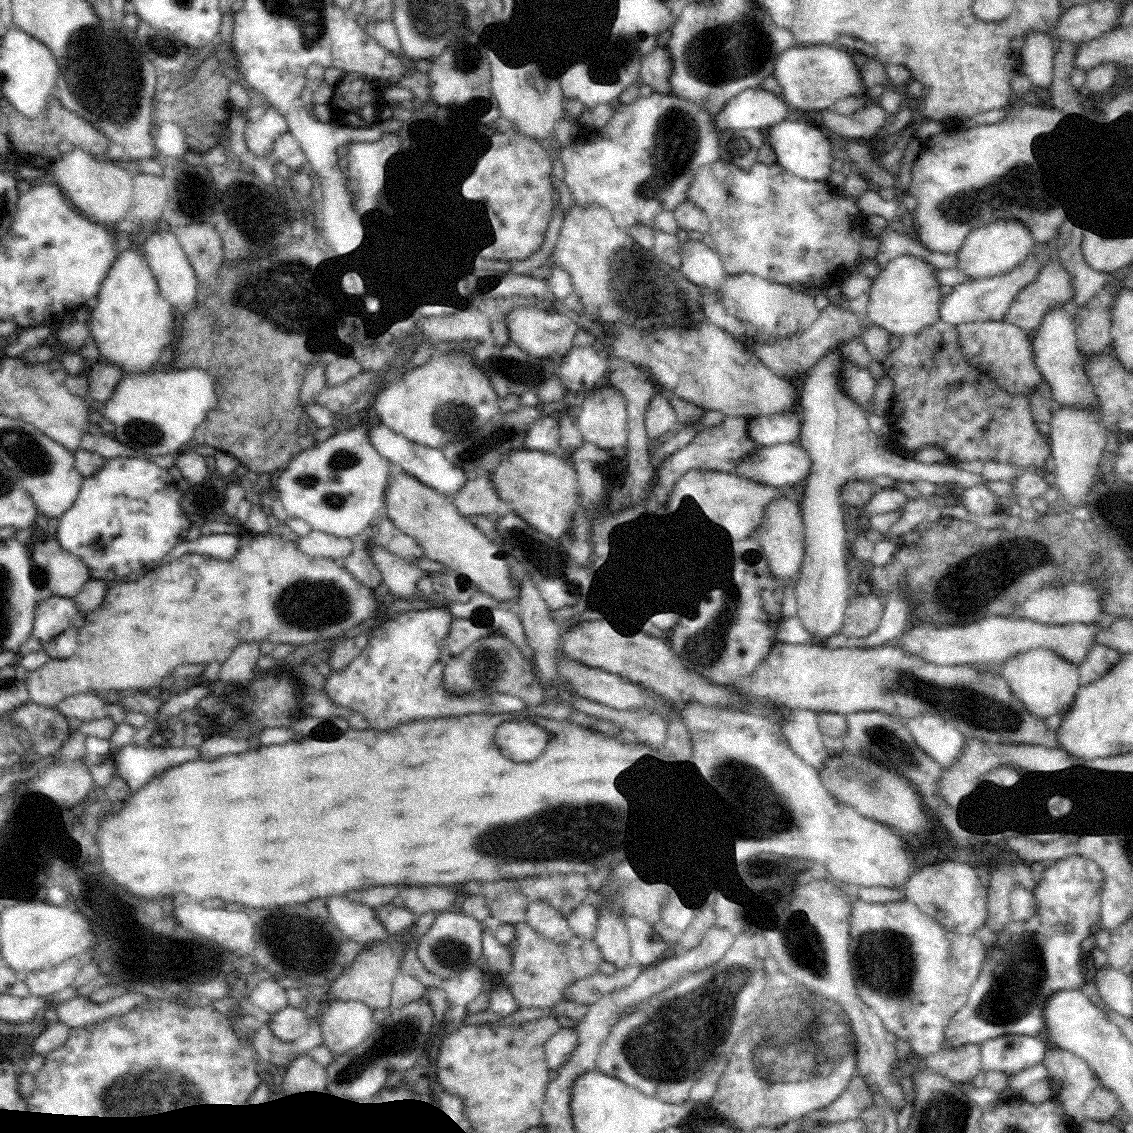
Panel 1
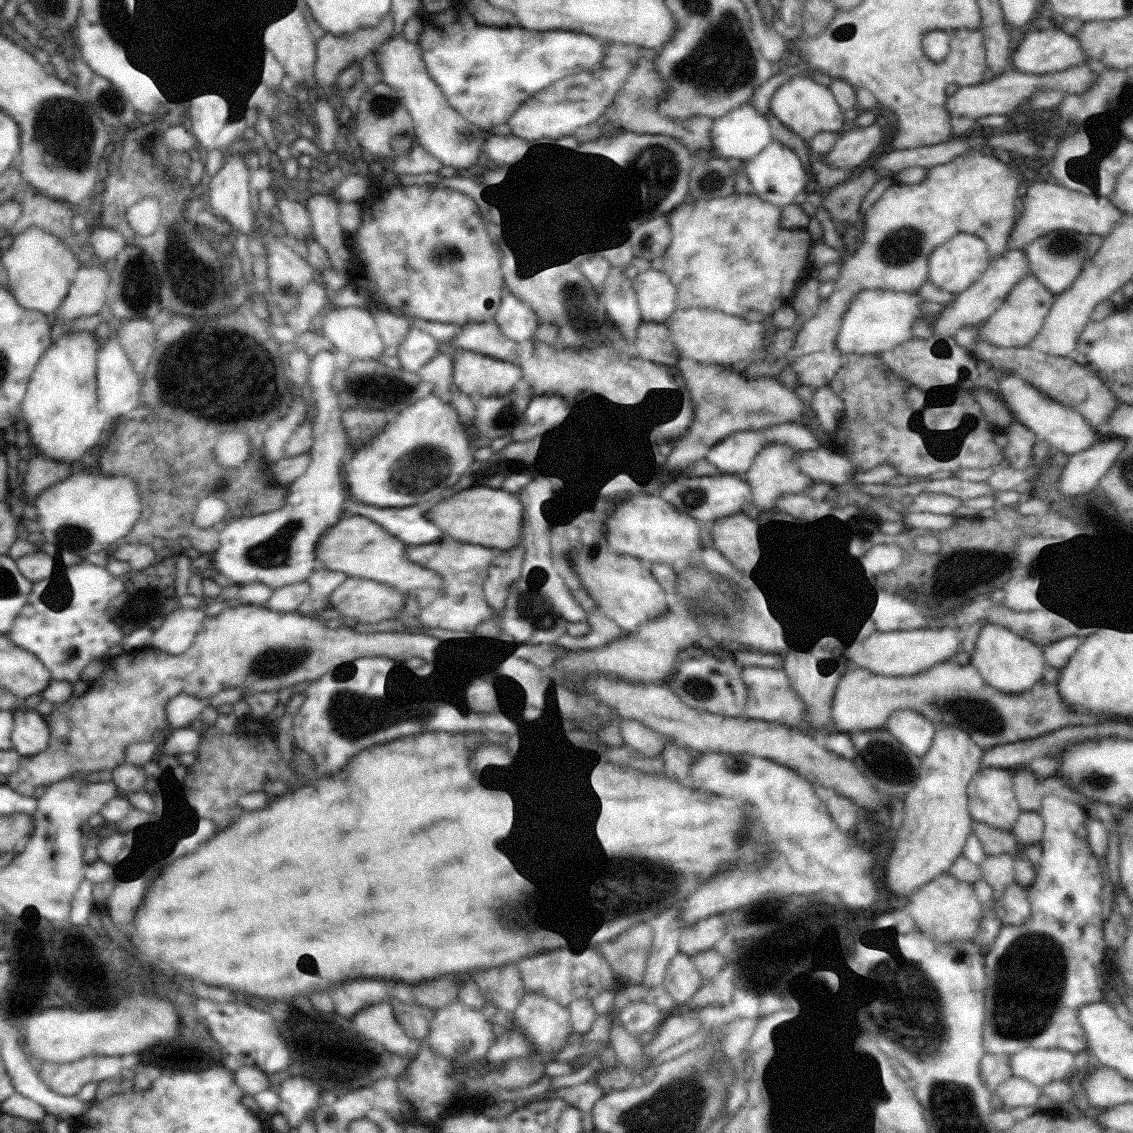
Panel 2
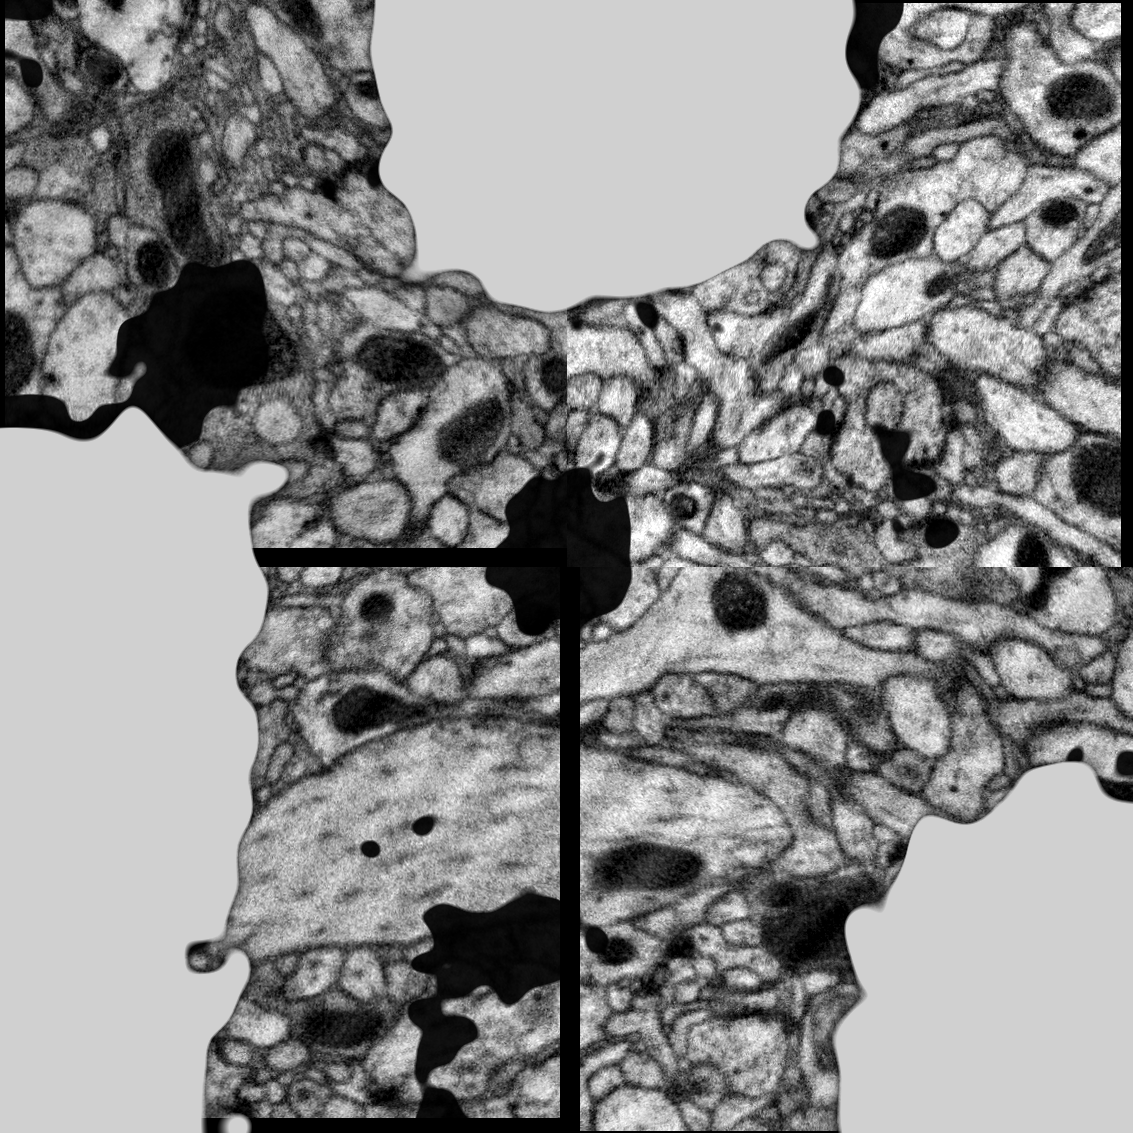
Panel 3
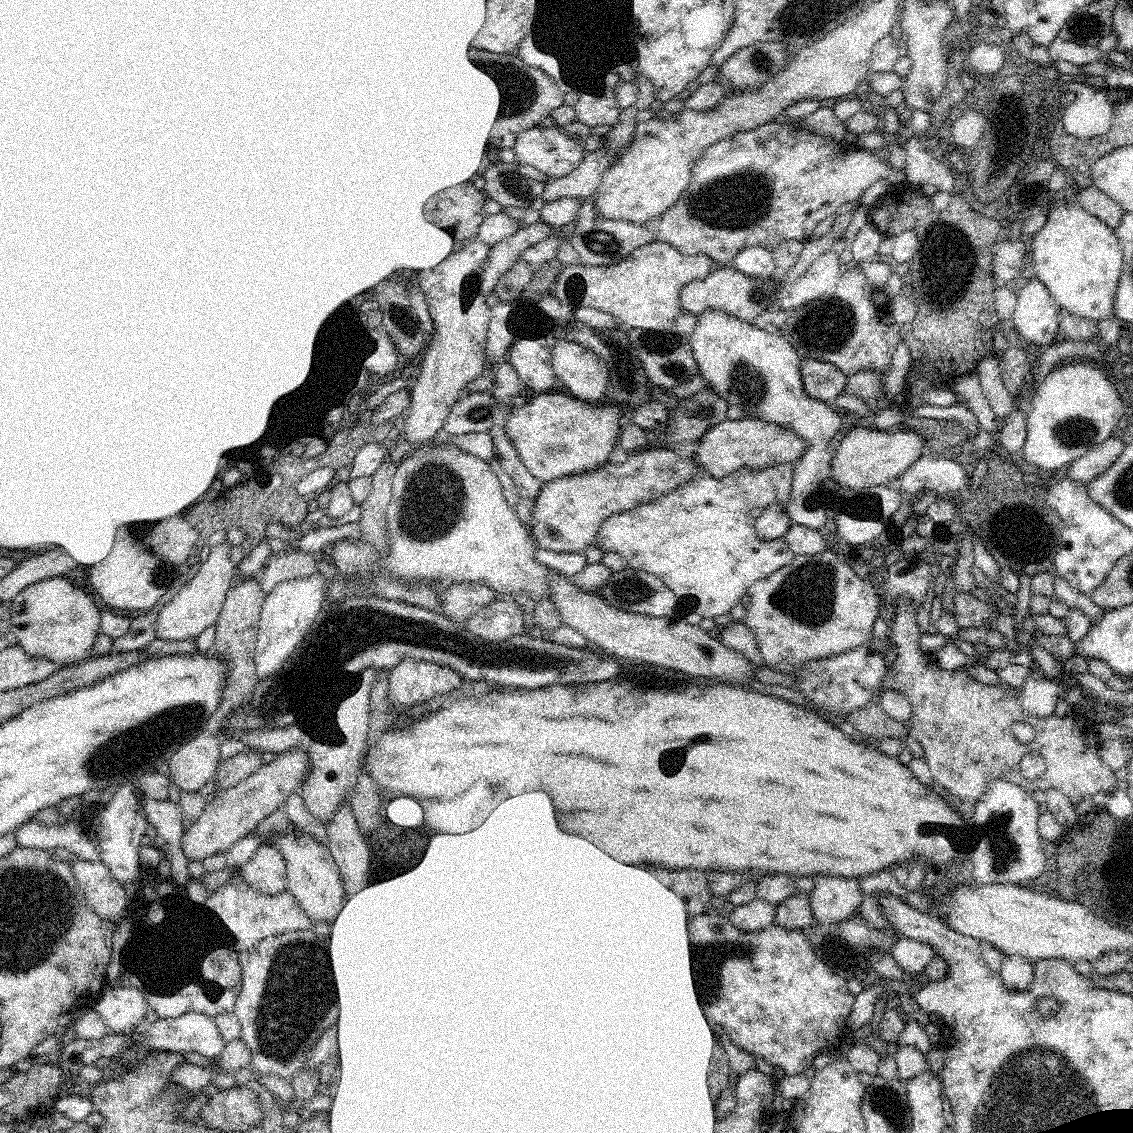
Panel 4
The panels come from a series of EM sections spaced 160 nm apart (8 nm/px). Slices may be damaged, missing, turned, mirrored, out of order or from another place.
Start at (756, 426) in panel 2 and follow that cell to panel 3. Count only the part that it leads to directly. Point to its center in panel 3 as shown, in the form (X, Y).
(739, 410)

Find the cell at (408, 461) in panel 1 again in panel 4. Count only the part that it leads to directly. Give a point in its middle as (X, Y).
(772, 523)

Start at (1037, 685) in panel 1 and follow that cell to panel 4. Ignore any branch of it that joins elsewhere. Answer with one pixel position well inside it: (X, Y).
(196, 606)

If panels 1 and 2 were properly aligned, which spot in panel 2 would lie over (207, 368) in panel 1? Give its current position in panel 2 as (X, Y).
(142, 475)

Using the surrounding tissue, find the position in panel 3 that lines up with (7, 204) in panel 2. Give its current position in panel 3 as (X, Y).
(15, 188)

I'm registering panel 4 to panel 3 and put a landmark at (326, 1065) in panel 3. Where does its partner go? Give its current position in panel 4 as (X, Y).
(878, 1000)

